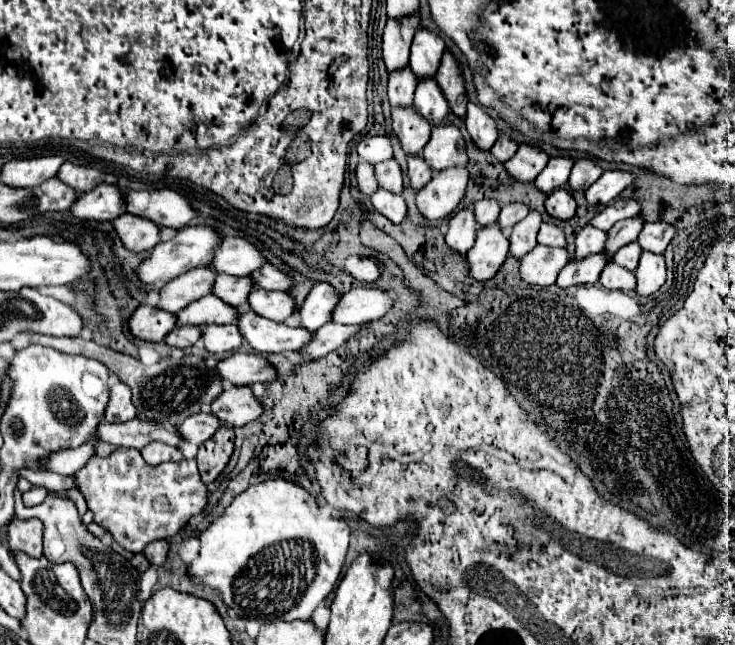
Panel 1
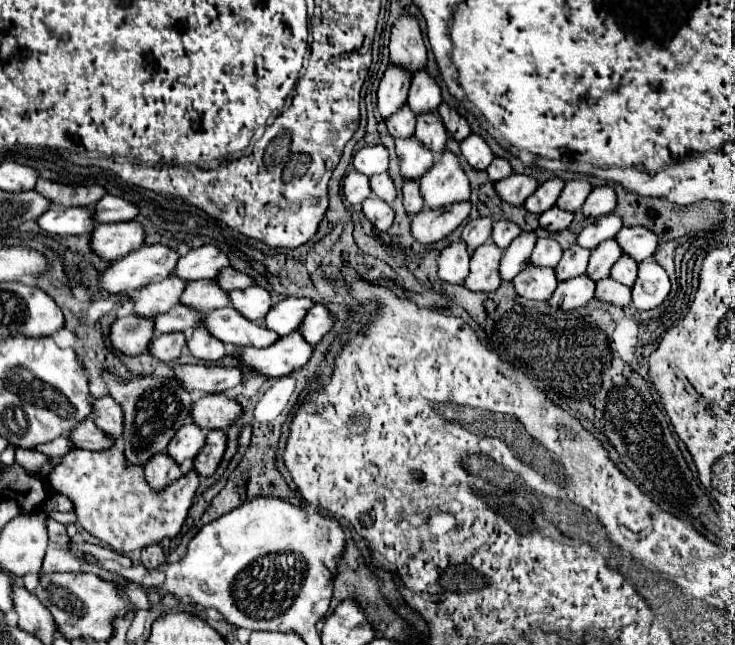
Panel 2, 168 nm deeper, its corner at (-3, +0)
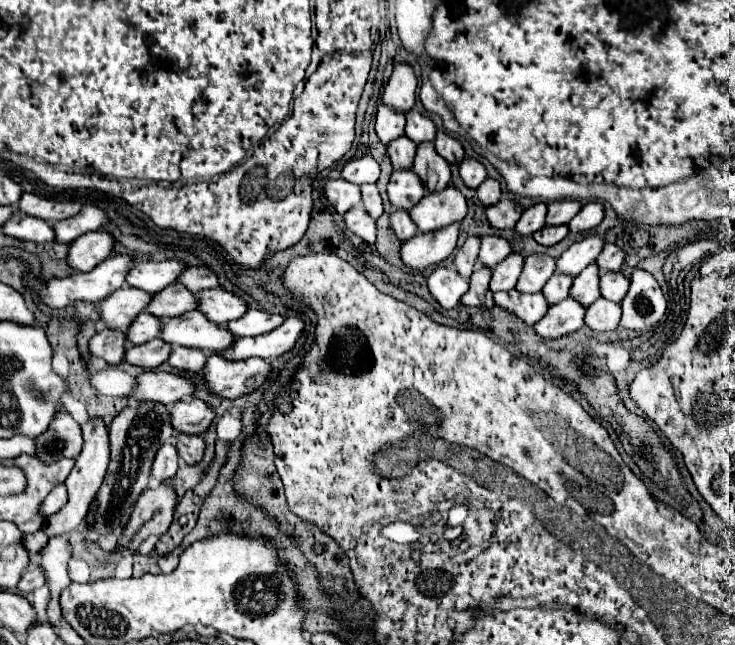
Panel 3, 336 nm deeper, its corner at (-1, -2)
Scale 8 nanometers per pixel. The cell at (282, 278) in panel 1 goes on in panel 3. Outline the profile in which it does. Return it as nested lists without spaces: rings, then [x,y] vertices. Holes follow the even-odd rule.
[[[191,266],[187,272],[183,272],[181,284],[185,284],[191,292],[201,292],[201,290],[207,290],[207,288],[215,288],[219,286],[219,276],[207,268],[201,268],[201,266]]]

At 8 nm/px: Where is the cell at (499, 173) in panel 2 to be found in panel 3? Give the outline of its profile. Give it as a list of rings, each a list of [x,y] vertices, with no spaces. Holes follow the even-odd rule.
[[[487,178],[479,188],[477,188],[477,196],[479,200],[489,206],[489,204],[495,204],[495,200],[501,198],[501,184],[493,178]]]

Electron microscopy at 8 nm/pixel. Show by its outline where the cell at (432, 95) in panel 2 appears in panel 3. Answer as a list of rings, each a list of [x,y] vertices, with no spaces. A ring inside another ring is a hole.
[[[413,106],[407,112],[407,126],[405,126],[405,134],[415,142],[421,144],[425,140],[435,140],[435,124],[429,116],[425,116],[417,106]]]

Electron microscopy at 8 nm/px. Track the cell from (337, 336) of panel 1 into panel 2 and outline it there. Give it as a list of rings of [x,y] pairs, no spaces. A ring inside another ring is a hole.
[[[293,332],[279,338],[269,348],[237,348],[233,356],[243,366],[249,366],[253,372],[265,378],[281,378],[291,374],[295,368],[305,366],[311,352],[313,346],[309,346],[301,334]]]

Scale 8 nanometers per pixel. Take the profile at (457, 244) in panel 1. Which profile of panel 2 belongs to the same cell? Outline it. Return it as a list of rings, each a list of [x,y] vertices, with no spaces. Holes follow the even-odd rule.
[[[463,242],[447,246],[439,256],[437,276],[447,284],[463,284],[469,274],[469,254]]]

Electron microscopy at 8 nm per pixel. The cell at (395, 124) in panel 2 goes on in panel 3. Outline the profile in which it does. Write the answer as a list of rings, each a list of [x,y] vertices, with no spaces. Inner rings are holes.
[[[399,136],[387,144],[387,152],[391,156],[393,168],[411,168],[411,160],[415,158],[415,144],[407,136]]]

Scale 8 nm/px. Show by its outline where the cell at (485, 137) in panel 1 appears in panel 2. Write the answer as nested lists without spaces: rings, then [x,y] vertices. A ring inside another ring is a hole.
[[[471,134],[469,138],[465,138],[461,142],[461,154],[475,170],[485,170],[489,166],[489,162],[493,160],[491,148],[477,134]]]

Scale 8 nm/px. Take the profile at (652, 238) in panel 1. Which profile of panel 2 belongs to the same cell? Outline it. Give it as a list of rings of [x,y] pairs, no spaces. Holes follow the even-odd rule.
[[[641,226],[623,228],[621,232],[617,232],[615,240],[621,246],[621,252],[631,256],[635,262],[649,258],[657,250],[657,242],[659,242],[657,234],[653,234],[647,228],[641,228]]]

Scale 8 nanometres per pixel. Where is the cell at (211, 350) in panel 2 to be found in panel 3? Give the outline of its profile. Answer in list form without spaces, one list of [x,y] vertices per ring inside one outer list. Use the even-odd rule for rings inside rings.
[[[175,346],[169,364],[179,370],[179,372],[199,372],[207,362],[207,354],[197,348],[185,348],[185,346]]]

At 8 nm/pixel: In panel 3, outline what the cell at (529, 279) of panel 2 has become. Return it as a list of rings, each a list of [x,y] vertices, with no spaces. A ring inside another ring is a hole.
[[[513,288],[513,290],[495,292],[493,298],[495,298],[495,304],[499,304],[501,308],[507,308],[527,324],[535,324],[547,312],[547,300],[543,298],[543,292],[523,294]]]

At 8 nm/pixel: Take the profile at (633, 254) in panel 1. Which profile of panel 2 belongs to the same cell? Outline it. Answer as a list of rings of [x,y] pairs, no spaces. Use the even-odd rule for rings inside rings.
[[[621,256],[611,270],[611,278],[625,284],[625,286],[633,286],[633,282],[637,280],[637,262],[633,258]]]

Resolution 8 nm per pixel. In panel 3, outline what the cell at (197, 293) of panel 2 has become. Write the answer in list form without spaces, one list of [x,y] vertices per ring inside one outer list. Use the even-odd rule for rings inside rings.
[[[171,284],[163,292],[155,294],[155,300],[151,302],[151,308],[147,312],[159,316],[159,318],[173,318],[181,316],[183,312],[197,310],[199,298],[187,290],[183,284]]]

